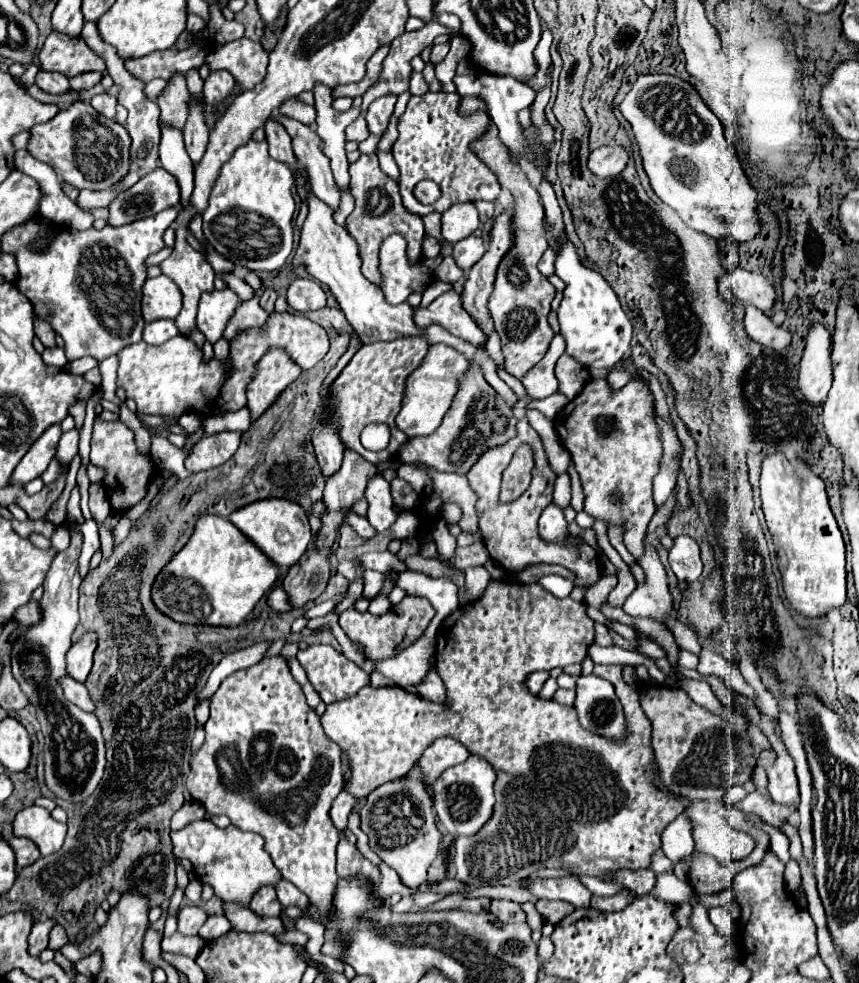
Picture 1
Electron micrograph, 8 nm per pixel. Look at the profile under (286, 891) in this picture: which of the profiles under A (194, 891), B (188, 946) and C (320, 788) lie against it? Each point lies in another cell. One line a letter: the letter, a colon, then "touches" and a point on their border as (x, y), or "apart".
A: apart
B: apart
C: touches (299, 890)

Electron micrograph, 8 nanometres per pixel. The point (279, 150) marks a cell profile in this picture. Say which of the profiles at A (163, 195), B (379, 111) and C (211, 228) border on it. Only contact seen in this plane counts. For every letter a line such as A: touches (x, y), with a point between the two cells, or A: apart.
A: apart
B: apart
C: touches (273, 157)

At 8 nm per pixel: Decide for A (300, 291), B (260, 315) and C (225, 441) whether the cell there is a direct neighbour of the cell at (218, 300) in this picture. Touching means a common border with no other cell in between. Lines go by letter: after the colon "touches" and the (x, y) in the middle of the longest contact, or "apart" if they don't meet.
A: apart
B: touches (230, 318)
C: apart

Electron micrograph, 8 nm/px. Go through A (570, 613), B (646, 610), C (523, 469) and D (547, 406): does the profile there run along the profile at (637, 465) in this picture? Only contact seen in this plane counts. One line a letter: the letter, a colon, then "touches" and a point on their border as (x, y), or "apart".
A: apart
B: touches (642, 549)
C: apart
D: touches (560, 410)

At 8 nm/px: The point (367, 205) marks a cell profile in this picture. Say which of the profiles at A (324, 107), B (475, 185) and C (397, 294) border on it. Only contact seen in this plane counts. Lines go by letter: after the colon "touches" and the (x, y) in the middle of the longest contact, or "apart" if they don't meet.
A: touches (349, 175)
B: touches (403, 203)
C: touches (406, 253)

